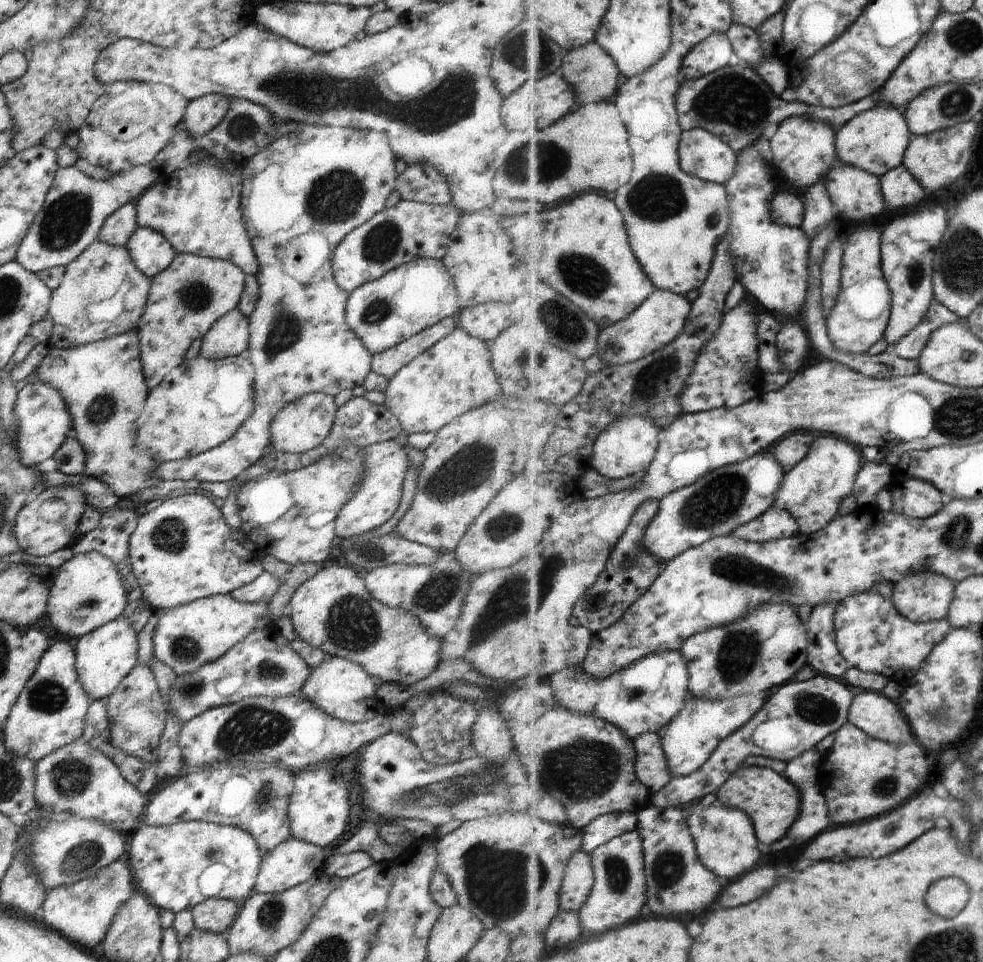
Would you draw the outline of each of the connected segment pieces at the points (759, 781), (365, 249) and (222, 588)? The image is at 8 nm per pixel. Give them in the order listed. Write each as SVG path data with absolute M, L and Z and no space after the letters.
M742 764L738 772L718 792L719 802L728 808L747 812L754 821L760 840L774 844L782 840L801 815L802 799L806 794L788 777L770 767Z
M400 200L396 206L389 209L385 208L370 220L349 232L339 246L334 248L331 261L336 284L342 290L351 293L360 285L378 280L383 274L410 262L412 259L422 257L424 259L442 260L442 257L446 254L449 239L455 232L461 217L462 214L450 203L438 206L430 203L419 203L418 201Z
M202 492L185 494L163 500L154 510L140 513L134 532L128 543L130 566L136 582L142 589L144 600L154 612L173 609L204 597L228 595L229 592L248 584L264 572L262 556L250 551L231 537L230 526L222 519L220 509L211 497Z

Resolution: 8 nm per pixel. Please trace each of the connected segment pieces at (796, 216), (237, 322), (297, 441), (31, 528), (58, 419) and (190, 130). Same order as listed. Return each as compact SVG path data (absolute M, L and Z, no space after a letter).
M780 192L773 198L773 217L781 225L801 227L805 223L806 213L806 198L790 192Z
M236 307L215 320L212 328L201 339L202 344L199 354L205 359L216 360L245 355L249 345L249 317L245 317Z
M310 393L293 400L281 408L271 421L270 449L299 455L319 447L334 426L336 411L333 397L324 393Z
M70 485L52 487L36 492L16 515L14 534L19 550L30 556L48 556L60 548L70 547L77 536L80 517L90 506L81 490Z
M40 381L28 383L18 391L13 406L18 427L15 448L24 466L34 467L52 458L62 443L65 443L66 437L73 434L72 419L61 396L55 388Z
M216 93L191 100L186 107L181 128L189 134L190 138L198 139L220 124L228 107L229 98Z

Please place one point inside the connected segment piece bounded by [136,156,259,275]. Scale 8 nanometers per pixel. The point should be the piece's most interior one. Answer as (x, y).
(196, 208)

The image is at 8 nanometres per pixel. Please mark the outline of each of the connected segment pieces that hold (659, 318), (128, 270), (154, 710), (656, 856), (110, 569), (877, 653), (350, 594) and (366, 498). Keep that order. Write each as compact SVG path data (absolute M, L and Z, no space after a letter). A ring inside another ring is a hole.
M657 289L632 316L601 331L599 353L607 365L636 364L678 340L692 314L693 303L686 295Z
M94 241L76 260L65 266L62 281L52 292L49 302L49 316L53 320L53 331L48 343L54 349L72 348L109 339L114 335L136 329L142 322L144 307L151 287L151 278L143 275L133 263L124 247L117 247ZM126 282L126 300L118 305L110 301ZM99 309L101 317L92 310ZM114 319L110 324L100 324Z
M138 663L105 701L109 718L110 742L119 751L141 760L150 767L157 761L159 742L167 717L166 704L151 668Z
M651 804L640 812L639 816L641 823L638 830L645 839L646 872L650 885L650 908L658 916L682 916L682 914L706 912L720 898L720 892L722 892L724 886L720 882L720 876L710 870L709 865L700 858L698 848L696 848L696 840L694 840L695 836L691 831L691 824L684 809L665 809Z
M92 551L74 555L58 568L45 614L59 634L74 642L103 624L120 618L127 604L123 580L115 564L107 556Z
M878 590L857 594L842 601L835 614L835 625L838 646L852 667L869 673L883 674L903 687L914 682L915 676L925 666L938 644L956 630L950 618L915 623L898 610L892 599L882 596ZM884 623L889 623L892 627L890 636L885 641L877 631Z
M330 561L310 580L301 584L290 599L287 613L298 639L314 648L320 648L330 657L345 658L359 664L371 677L382 682L413 685L434 672L441 657L441 639L423 629L414 615L378 602L366 590L362 574L340 561Z
M394 439L380 441L365 448L363 479L360 488L354 492L352 498L341 508L334 520L338 540L351 539L364 535L374 528L380 528L384 522L388 522L396 514L409 464L409 458L403 446L400 446Z

